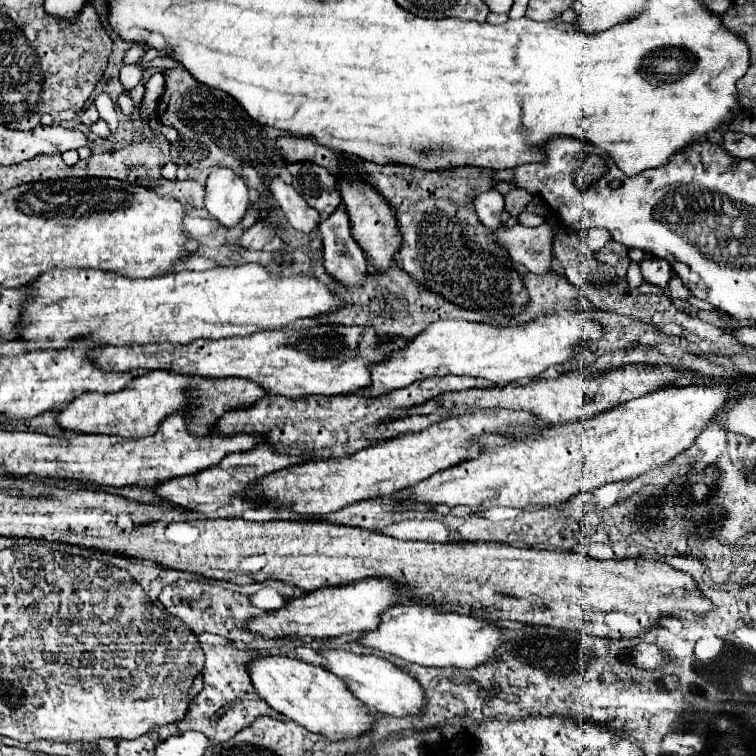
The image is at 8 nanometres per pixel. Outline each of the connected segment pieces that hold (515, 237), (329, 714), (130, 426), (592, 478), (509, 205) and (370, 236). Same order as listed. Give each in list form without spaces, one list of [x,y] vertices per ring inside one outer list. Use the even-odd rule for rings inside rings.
[[[549,220],[537,228],[521,224],[515,228],[503,226],[495,232],[495,240],[511,260],[527,272],[543,276],[553,270],[553,231]]]
[[[265,656],[255,658],[249,664],[249,672],[255,690],[263,700],[267,700],[273,710],[285,714],[309,732],[325,736],[331,742],[357,738],[361,734],[371,732],[371,728],[375,726],[375,716],[367,710],[367,706],[357,700],[353,692],[349,692],[343,680],[339,680],[335,674],[321,666],[299,662],[295,658]]]
[[[155,370],[137,380],[131,380],[127,388],[115,394],[101,394],[101,392],[83,392],[75,396],[63,410],[57,414],[57,426],[63,430],[79,432],[79,434],[107,434],[107,436],[123,436],[123,438],[143,438],[159,428],[165,416],[183,410],[191,396],[187,394],[185,386],[191,376]]]
[[[687,386],[687,388],[667,388],[639,396],[625,404],[605,410],[591,420],[579,420],[569,424],[559,424],[543,430],[537,438],[531,440],[507,440],[507,436],[483,436],[483,442],[489,446],[479,452],[479,456],[455,464],[443,472],[433,474],[431,478],[405,488],[405,502],[425,504],[429,508],[445,504],[449,508],[469,506],[473,512],[485,512],[491,506],[507,508],[527,508],[527,506],[557,506],[569,500],[579,492],[591,492],[611,482],[629,482],[649,470],[669,464],[677,454],[687,450],[707,422],[723,408],[727,394],[719,388],[707,386]]]
[[[513,188],[507,196],[505,196],[505,210],[511,214],[511,216],[519,216],[525,208],[527,208],[527,204],[531,202],[531,194],[527,192],[527,190],[523,190],[523,188]]]
[[[337,180],[337,184],[339,184],[341,200],[351,220],[351,228],[353,228],[351,232],[355,236],[355,242],[361,244],[365,256],[371,260],[375,270],[379,274],[385,274],[395,262],[395,256],[399,254],[399,248],[401,248],[401,236],[399,236],[395,210],[387,204],[387,200],[383,200],[383,196],[379,196],[379,192],[375,192],[375,188],[371,188],[371,184],[363,184],[363,180],[351,180],[351,182]]]

